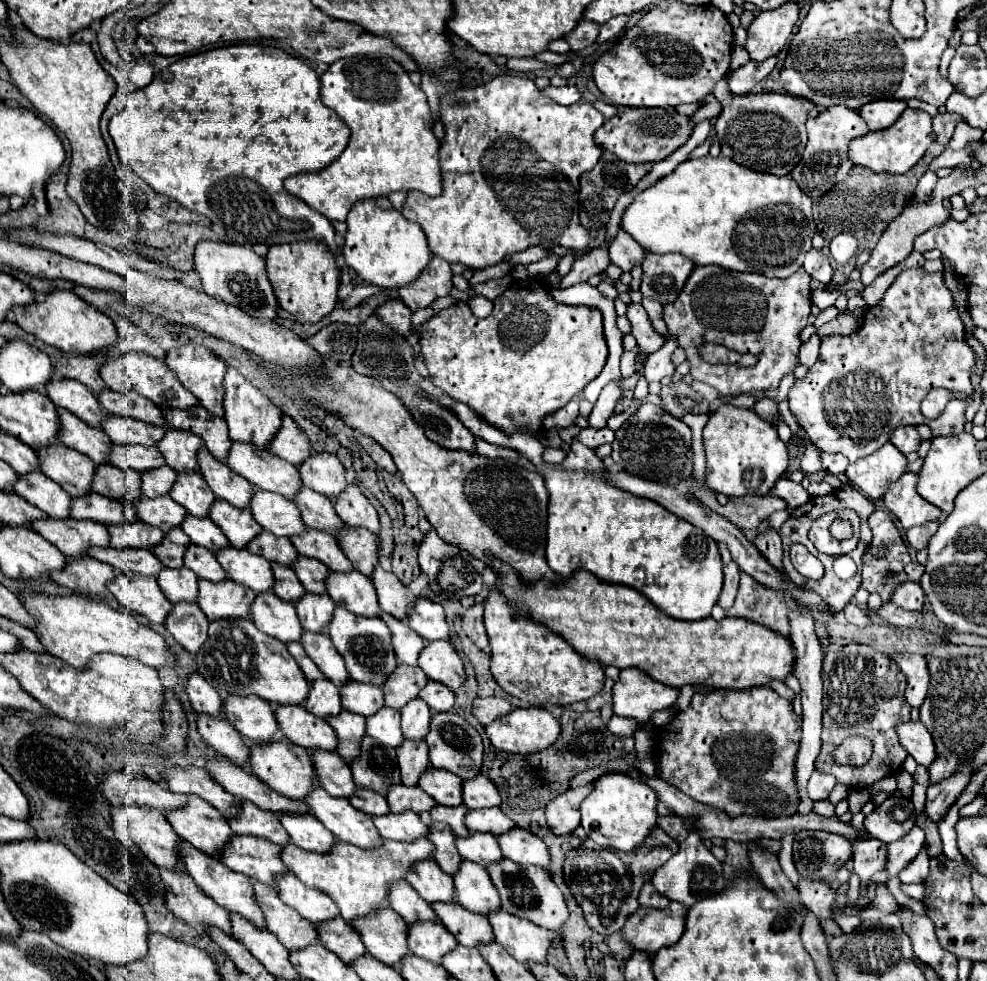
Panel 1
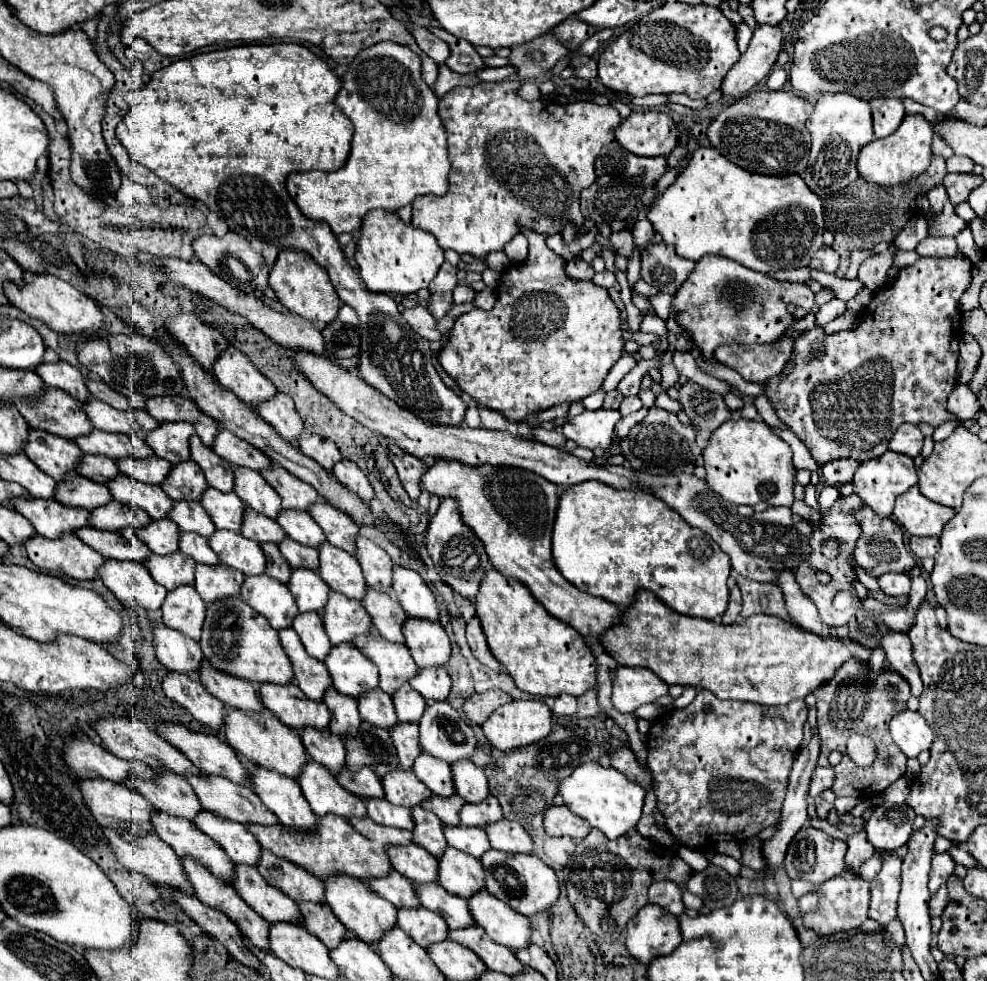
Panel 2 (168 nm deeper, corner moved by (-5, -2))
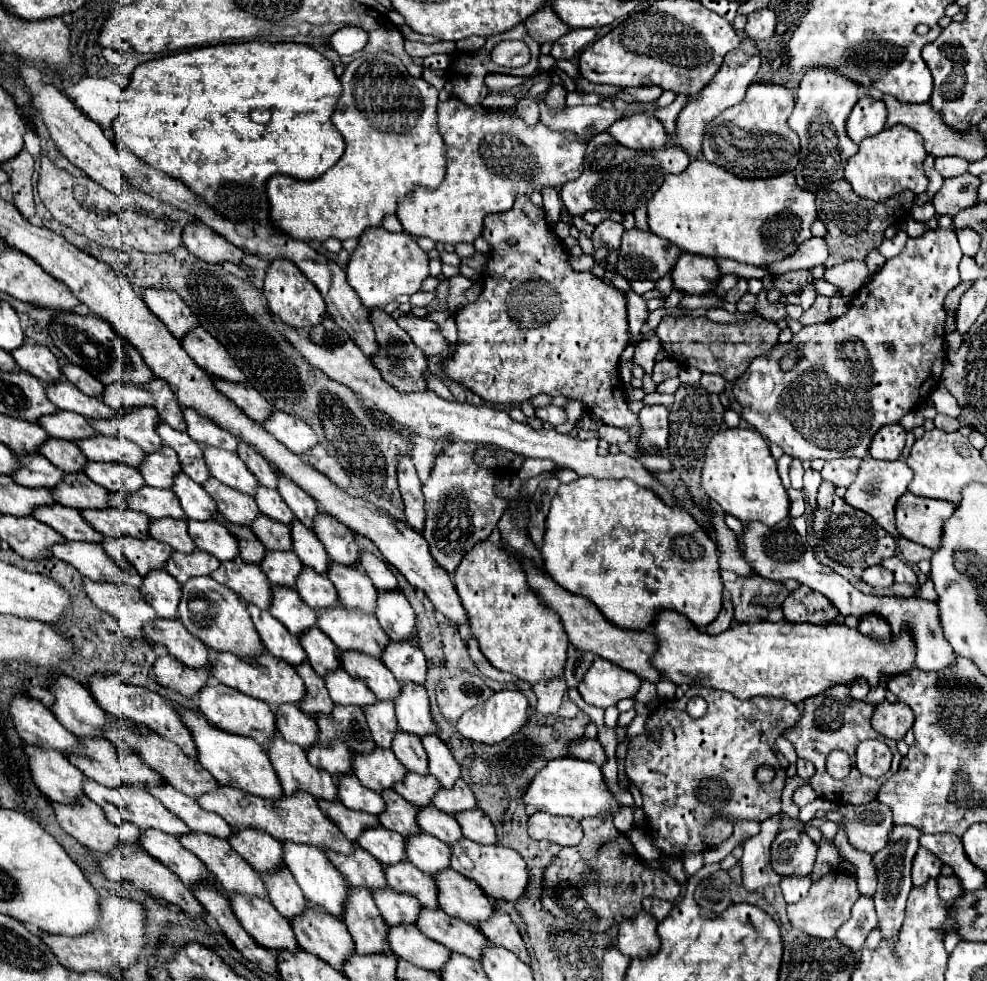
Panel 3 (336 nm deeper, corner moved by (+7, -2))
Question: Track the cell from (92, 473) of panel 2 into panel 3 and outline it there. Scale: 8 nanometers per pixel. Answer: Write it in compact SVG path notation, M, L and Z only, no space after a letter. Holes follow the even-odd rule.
M45 440L45 444L41 446L41 454L63 472L81 472L87 464L87 458L79 450L79 446L67 440Z

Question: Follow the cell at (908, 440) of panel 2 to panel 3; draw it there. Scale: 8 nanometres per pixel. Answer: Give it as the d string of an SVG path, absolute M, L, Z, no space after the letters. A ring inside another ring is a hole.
M887 424L873 436L869 456L875 460L897 460L905 448L905 428L901 424Z

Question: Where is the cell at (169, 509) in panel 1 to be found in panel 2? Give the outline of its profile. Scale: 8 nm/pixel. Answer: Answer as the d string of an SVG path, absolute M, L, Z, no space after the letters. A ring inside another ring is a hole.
M117 476L117 480L111 480L107 488L117 502L143 508L151 520L165 520L173 510L173 500L165 496L161 486L141 484L131 476Z

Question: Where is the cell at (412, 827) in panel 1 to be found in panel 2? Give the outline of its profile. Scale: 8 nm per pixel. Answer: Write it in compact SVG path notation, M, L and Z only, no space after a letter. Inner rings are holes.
M367 800L367 812L369 818L377 824L399 828L399 830L413 830L413 816L409 808L401 808L395 804L389 804L387 800Z

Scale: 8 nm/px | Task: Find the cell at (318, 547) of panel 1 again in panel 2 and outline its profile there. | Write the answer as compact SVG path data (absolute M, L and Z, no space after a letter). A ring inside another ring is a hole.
M281 510L277 522L287 532L287 536L299 544L307 544L313 548L319 548L321 544L325 544L325 534L307 512Z

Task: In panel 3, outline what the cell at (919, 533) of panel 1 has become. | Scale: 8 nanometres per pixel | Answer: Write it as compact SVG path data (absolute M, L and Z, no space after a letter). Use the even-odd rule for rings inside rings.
M899 538L897 544L899 544L899 552L903 554L903 558L905 558L907 562L911 562L911 564L917 564L919 560L933 556L933 550L921 546L921 544L915 544L915 542L907 540L907 538Z

